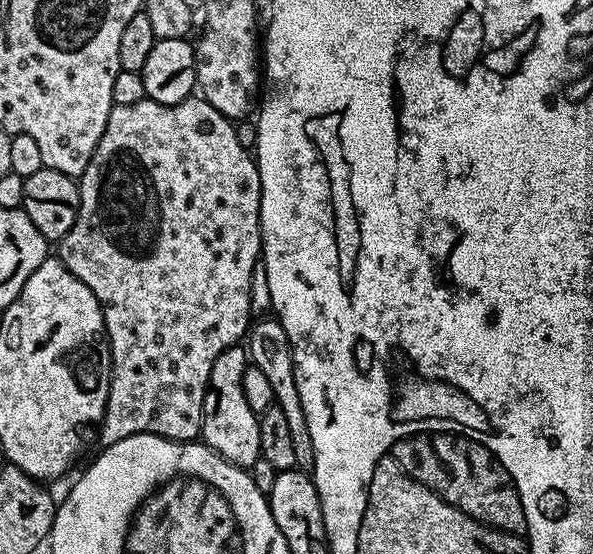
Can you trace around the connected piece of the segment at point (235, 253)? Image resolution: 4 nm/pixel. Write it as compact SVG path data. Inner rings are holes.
M201 96L185 98L180 104L165 106L159 102L145 101L140 104L124 104L113 106L108 116L108 124L104 128L104 136L100 136L100 144L83 172L79 190L78 215L72 228L57 243L56 254L62 263L88 288L92 288L92 296L102 305L102 315L106 332L105 341L110 344L110 391L106 401L106 411L102 417L100 438L103 447L116 444L116 440L124 440L137 434L155 434L177 442L192 442L202 432L202 409L206 385L212 372L212 364L220 352L230 346L239 345L247 337L252 325L250 309L250 285L253 268L260 260L262 253L262 229L260 228L260 200L262 185L258 175L258 163L248 151L242 147L238 134L234 131L235 123L225 118L212 104L208 104Z

